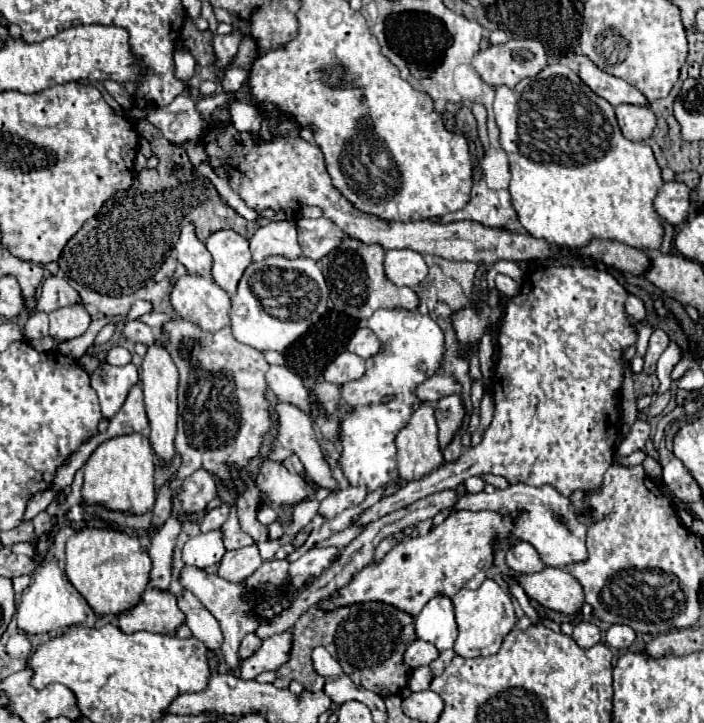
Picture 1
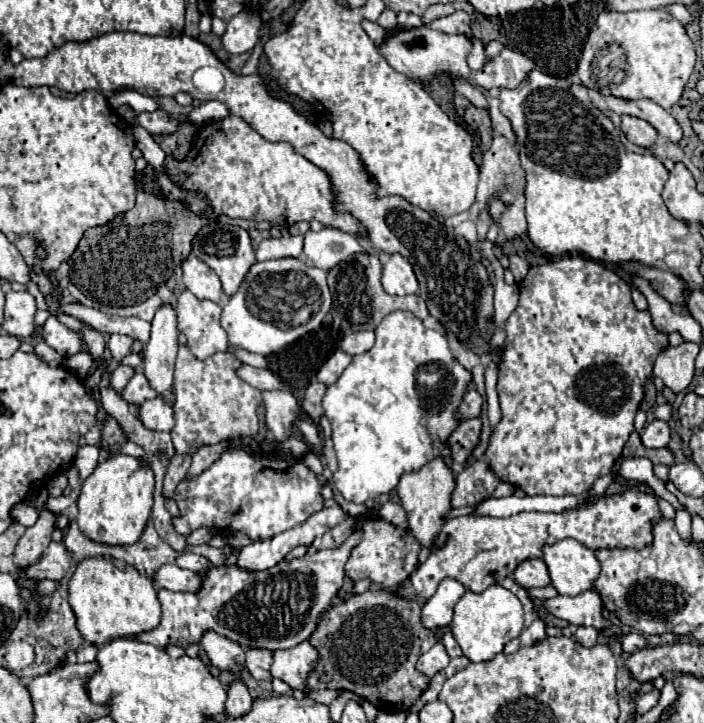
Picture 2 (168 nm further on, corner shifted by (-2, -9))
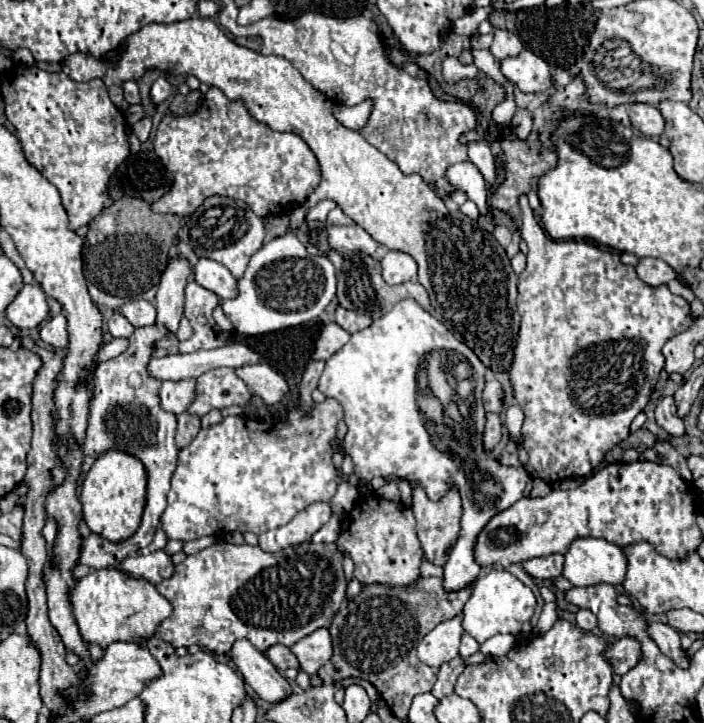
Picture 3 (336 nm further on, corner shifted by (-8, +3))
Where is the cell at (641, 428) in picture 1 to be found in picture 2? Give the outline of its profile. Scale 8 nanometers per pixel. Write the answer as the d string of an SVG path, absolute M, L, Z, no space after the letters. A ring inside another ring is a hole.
M652 420L650 424L646 424L644 432L642 432L642 444L646 448L664 448L670 442L670 426L668 422L662 420Z

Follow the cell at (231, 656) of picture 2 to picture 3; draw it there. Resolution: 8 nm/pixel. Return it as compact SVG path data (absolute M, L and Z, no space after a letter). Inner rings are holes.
M246 638L236 640L228 656L262 700L274 704L292 694L288 680Z

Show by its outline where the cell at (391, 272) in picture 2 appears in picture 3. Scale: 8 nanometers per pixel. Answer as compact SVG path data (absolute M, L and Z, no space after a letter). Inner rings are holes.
M390 250L382 258L382 276L388 284L402 284L402 282L416 280L418 276L416 260L406 252Z

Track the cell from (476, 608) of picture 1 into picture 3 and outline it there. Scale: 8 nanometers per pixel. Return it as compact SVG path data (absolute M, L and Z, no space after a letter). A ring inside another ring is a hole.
M490 568L482 572L472 584L470 600L464 604L462 610L462 626L474 640L478 640L478 644L484 644L496 634L518 634L522 630L522 624L532 618L534 608L536 598L528 586L524 586L508 570Z

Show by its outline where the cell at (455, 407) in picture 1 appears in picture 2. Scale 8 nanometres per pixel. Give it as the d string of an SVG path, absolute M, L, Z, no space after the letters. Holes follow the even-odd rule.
M470 418L470 420L460 420L456 432L450 436L450 448L452 448L452 458L458 464L466 464L472 450L480 442L480 432L482 432L482 420L480 418Z

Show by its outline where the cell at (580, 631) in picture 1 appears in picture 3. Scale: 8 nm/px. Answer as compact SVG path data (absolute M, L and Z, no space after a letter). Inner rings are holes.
M578 610L576 614L576 624L586 630L586 632L592 632L596 628L596 616L590 612L590 610Z

